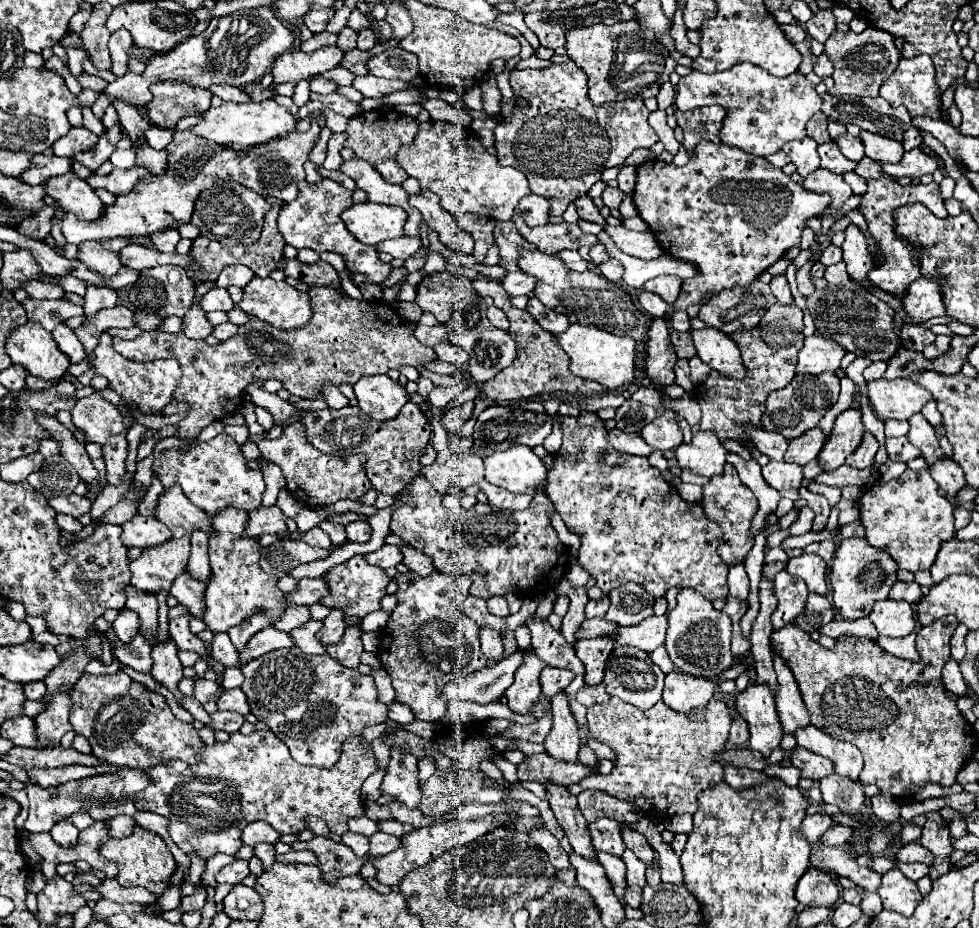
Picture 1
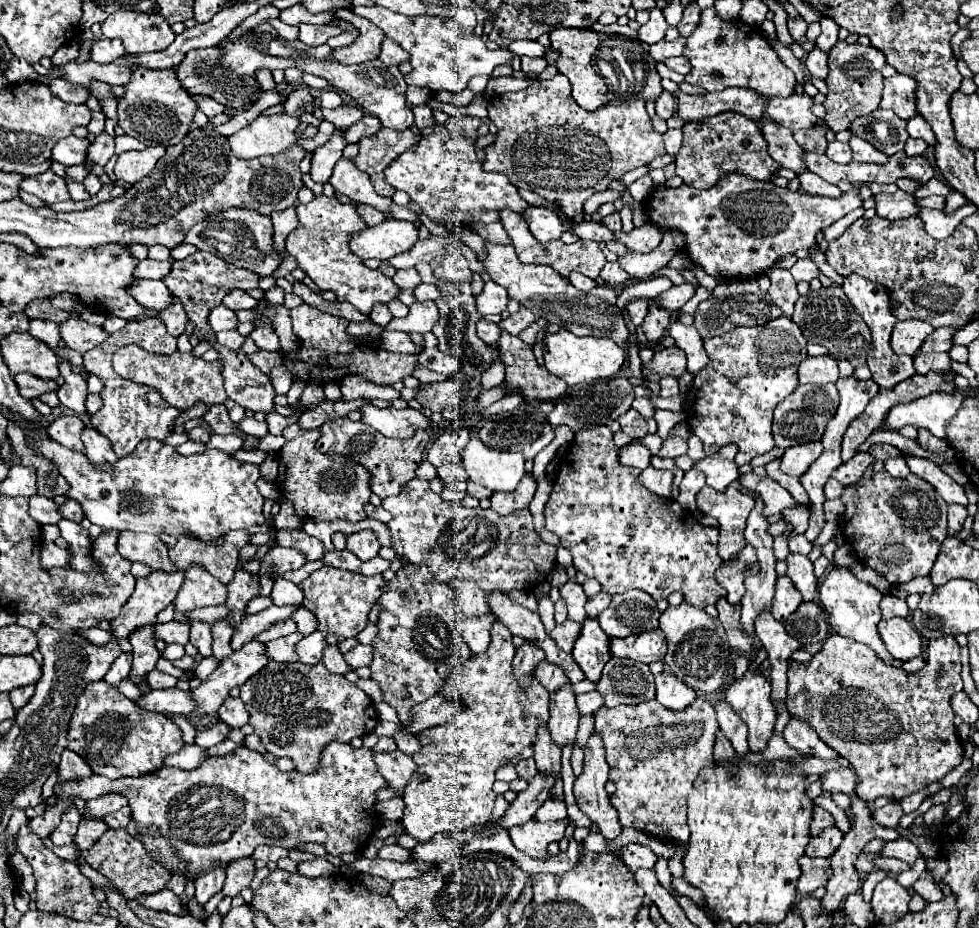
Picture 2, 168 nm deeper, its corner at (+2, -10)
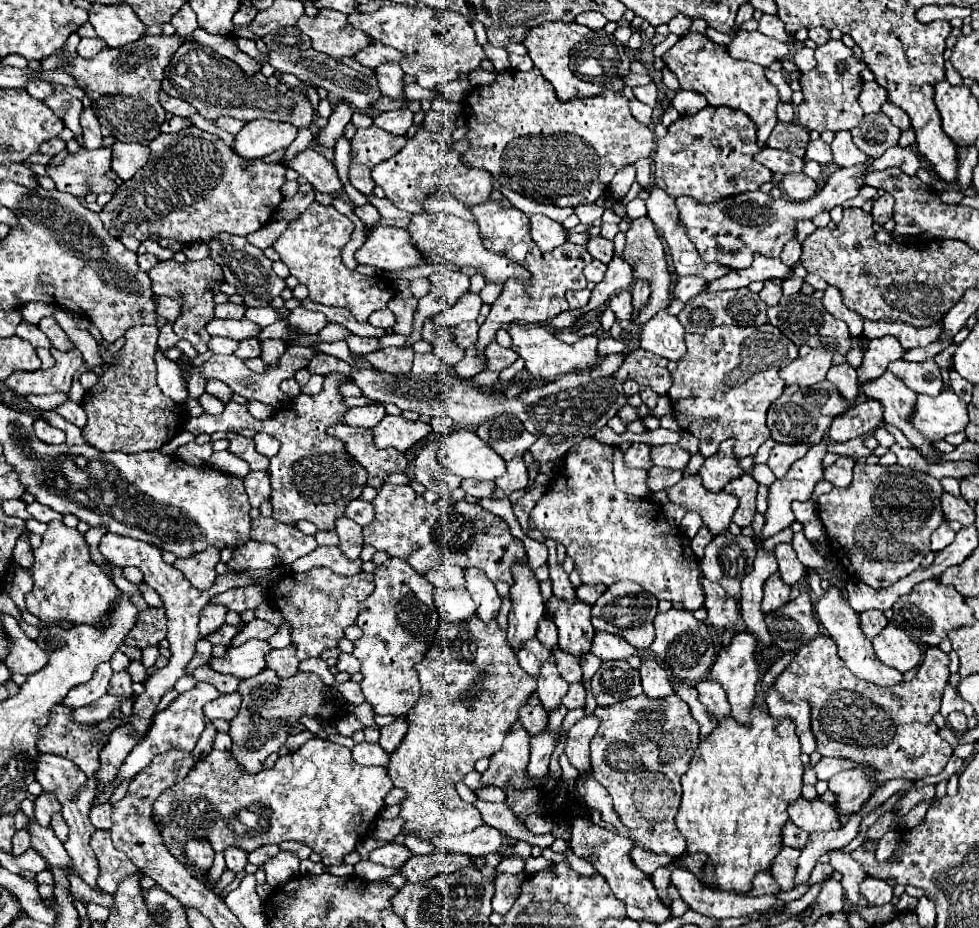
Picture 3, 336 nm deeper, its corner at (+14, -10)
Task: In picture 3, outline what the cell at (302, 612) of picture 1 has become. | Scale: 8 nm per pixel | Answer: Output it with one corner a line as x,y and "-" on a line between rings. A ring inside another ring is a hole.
256,618
256,620
248,622
248,624
244,626
244,630
240,630
240,634
236,634
236,638
232,640
232,646
240,646
240,644
252,640
252,638
268,640
268,638
274,636
274,634
276,634
276,626
272,626
272,624
266,622
266,620

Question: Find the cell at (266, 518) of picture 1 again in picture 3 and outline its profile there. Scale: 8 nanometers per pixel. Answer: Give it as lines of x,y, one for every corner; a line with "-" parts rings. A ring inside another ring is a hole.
214,546
194,554
190,558
176,558
174,566
184,574
184,578
198,590
208,590
216,578
216,564
220,562
220,550

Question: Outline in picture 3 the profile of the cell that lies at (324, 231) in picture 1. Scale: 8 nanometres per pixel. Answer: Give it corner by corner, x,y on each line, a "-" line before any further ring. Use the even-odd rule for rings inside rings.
312,202
306,212
302,212
296,220
290,222
290,226
274,242
272,248
280,254
280,260
290,268
290,274
308,288
310,292
308,298
312,302
320,302
324,306
348,308
356,320
364,322
374,310
386,308
394,292
386,286
384,280
376,276
364,276
356,270
348,270
342,264
340,252
342,246
350,240
352,230
354,230
352,220
340,214
334,206

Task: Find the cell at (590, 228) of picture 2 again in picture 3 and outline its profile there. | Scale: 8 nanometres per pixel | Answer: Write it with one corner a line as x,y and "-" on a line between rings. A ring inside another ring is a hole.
590,236
590,240
586,242
586,248
596,260
600,260
604,264
608,264
612,260
614,244
612,244
612,240
606,240
604,236

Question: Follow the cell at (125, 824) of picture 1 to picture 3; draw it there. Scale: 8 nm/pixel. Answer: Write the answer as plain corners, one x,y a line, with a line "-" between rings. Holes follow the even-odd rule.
54,814
54,816
52,816
52,830
54,830
54,834
56,834
62,842
68,842
68,824
66,824
66,820
62,818
62,814

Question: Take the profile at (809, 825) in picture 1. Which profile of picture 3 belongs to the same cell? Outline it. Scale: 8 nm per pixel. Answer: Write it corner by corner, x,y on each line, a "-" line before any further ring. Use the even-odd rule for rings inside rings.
800,798
800,802
794,802
788,810
790,814
790,820
806,830
808,834
814,834
814,832
828,832
828,830
836,830
840,828
840,822
838,822
838,812
834,806
822,802
820,798
808,802
804,798

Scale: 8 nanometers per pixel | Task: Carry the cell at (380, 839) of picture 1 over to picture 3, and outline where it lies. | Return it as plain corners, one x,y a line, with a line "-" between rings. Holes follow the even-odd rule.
388,842
370,852
370,862
382,864
382,866
392,866
392,868
400,868
408,858
412,858
412,852
406,846
394,844
394,842

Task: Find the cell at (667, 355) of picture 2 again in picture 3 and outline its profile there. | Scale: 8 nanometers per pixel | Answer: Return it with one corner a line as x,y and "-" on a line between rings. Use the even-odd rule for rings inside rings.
634,350
626,356
624,364
618,368
616,378
624,382
626,378
636,380
640,386
650,386
656,394
666,394
672,386
672,374
666,368
668,360
646,350

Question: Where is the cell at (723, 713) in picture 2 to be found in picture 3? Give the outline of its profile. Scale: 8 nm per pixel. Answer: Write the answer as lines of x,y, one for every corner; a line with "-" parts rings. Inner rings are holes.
704,678
702,682
696,684
698,690
698,700
712,712
716,714
716,720
722,722
730,714
730,704
724,696
724,690
720,684
712,682
712,678

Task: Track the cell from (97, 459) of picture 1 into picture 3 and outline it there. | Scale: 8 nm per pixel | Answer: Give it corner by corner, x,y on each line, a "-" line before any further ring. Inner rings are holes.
32,502
32,504
28,506
28,512
34,514
34,518
40,520
40,522
50,522
50,520
54,520
54,518
60,518
60,520
62,520
62,514
56,514
54,510
50,510
48,506
44,506
44,504
40,504
40,502

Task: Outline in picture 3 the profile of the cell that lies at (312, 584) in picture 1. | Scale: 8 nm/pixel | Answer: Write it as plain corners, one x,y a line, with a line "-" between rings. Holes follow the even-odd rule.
240,622
240,624
236,624
236,626
230,626
230,624
222,624
220,626
220,630
216,630
216,634
210,634
208,636
208,640
212,642
212,644
220,644
220,646
230,646
230,642
232,642
232,638
242,630
242,626
244,626
244,622

